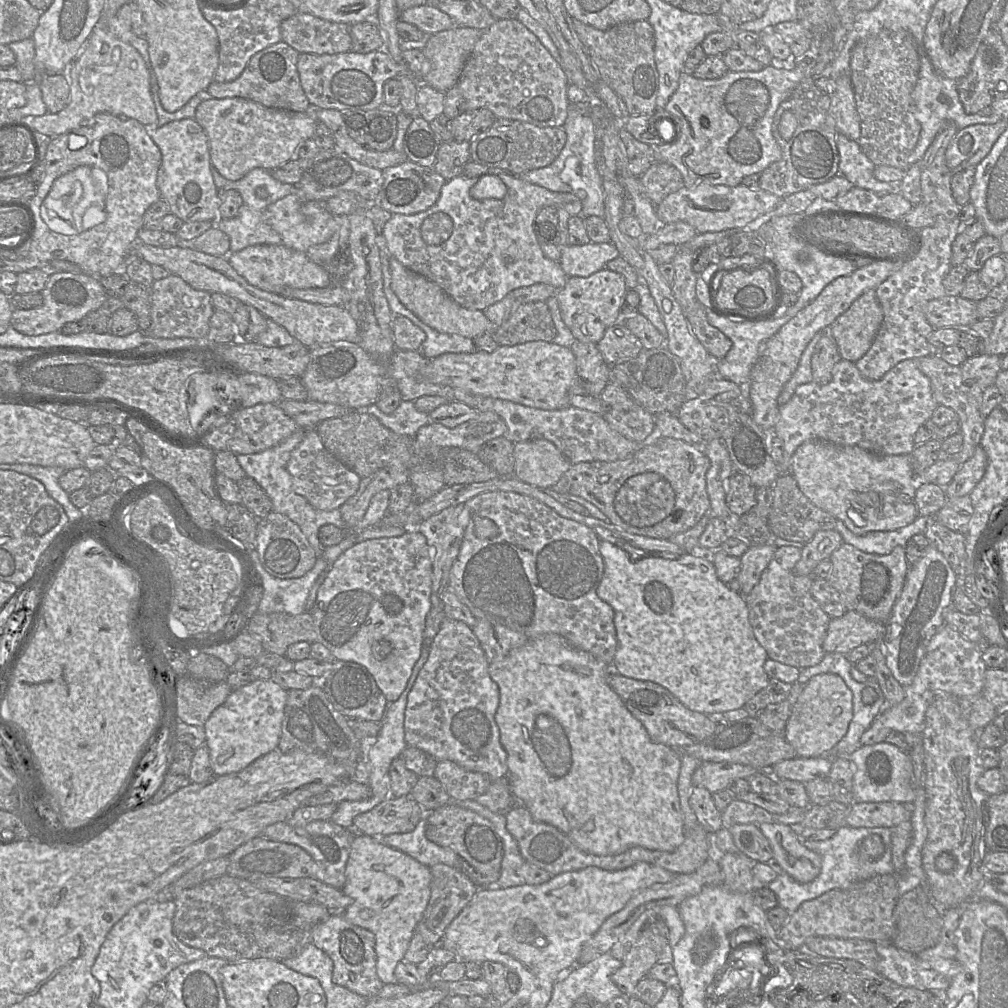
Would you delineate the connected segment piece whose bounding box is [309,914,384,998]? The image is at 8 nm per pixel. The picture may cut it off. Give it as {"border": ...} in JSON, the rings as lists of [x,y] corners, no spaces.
{"border":[[[332,914],[309,930],[309,940],[333,961],[332,982],[365,998],[374,997],[383,987],[376,973],[374,934],[350,923],[342,914]]]}

